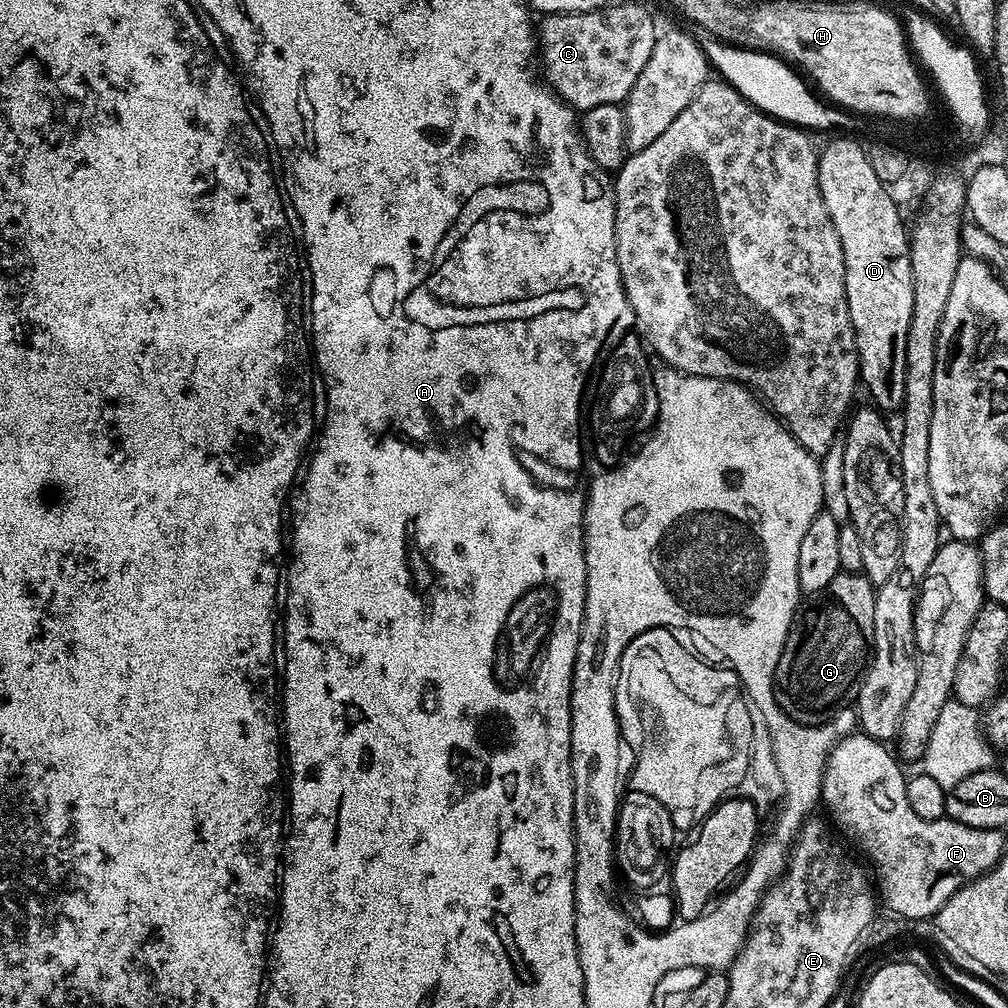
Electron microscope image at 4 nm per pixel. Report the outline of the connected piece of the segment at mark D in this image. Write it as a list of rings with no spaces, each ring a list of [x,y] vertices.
[[[832,140],[823,149],[822,147],[818,152],[818,186],[822,190],[822,202],[826,202],[826,210],[830,214],[830,222],[834,222],[834,230],[838,230],[838,242],[842,242],[842,254],[844,255],[844,273],[846,274],[846,302],[848,303],[848,309],[850,310],[850,322],[852,323],[852,329],[856,335],[856,352],[860,356],[860,380],[868,387],[868,392],[872,395],[871,403],[875,405],[881,413],[889,414],[888,412],[899,413],[904,406],[904,391],[906,390],[906,334],[910,334],[910,314],[914,314],[914,282],[912,281],[912,267],[910,266],[910,236],[906,231],[906,224],[904,228],[904,220],[900,217],[900,208],[892,201],[892,196],[886,185],[880,181],[878,174],[874,174],[874,166],[870,166],[870,158],[866,148],[863,148],[856,140]]]

